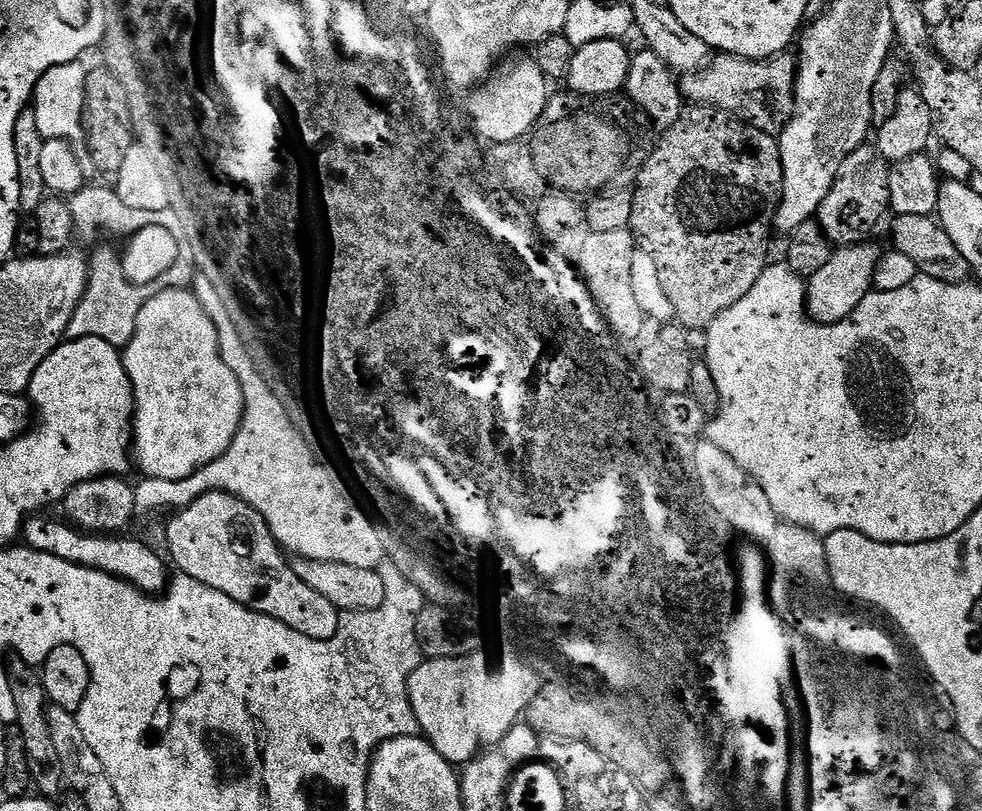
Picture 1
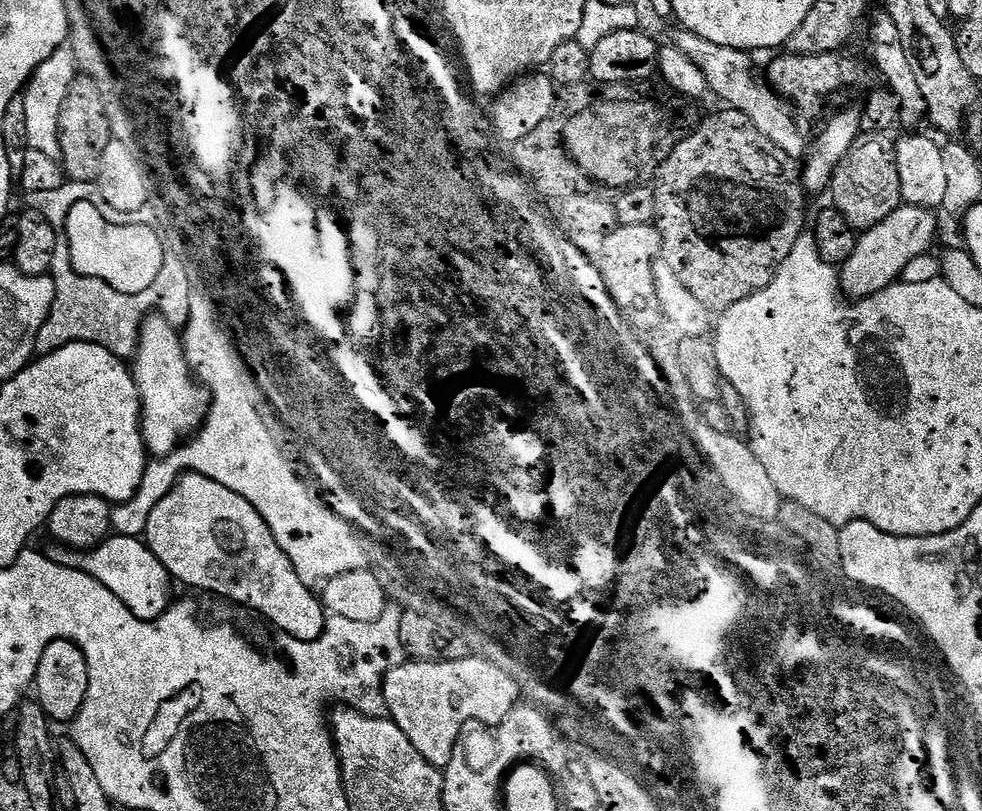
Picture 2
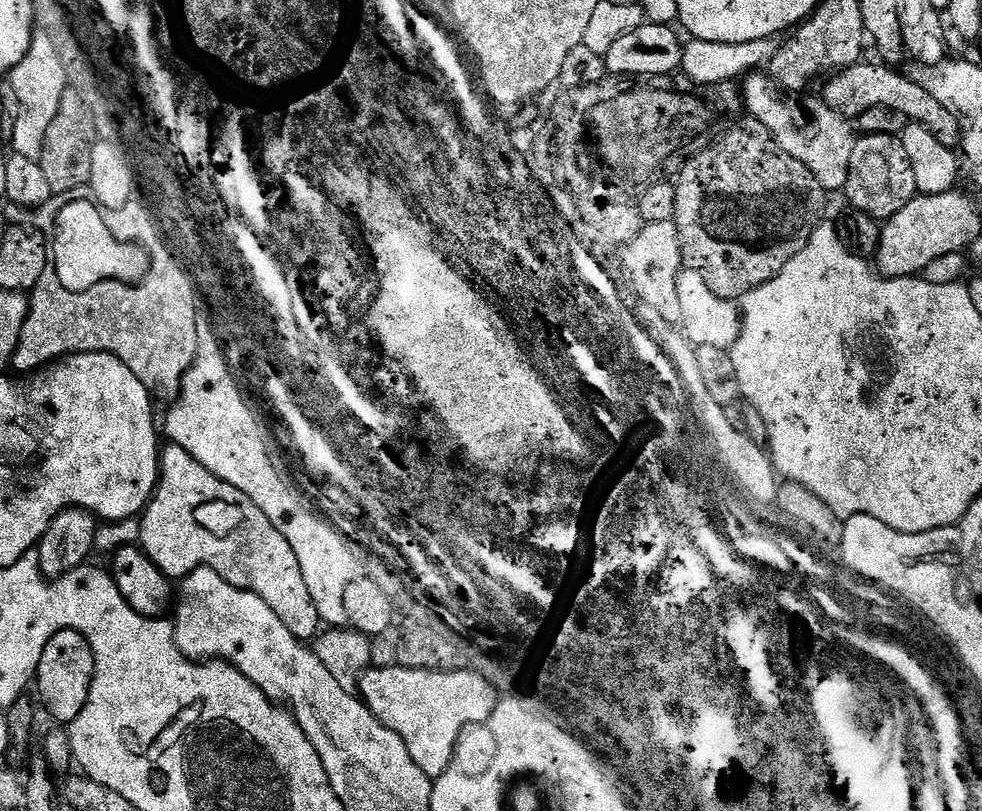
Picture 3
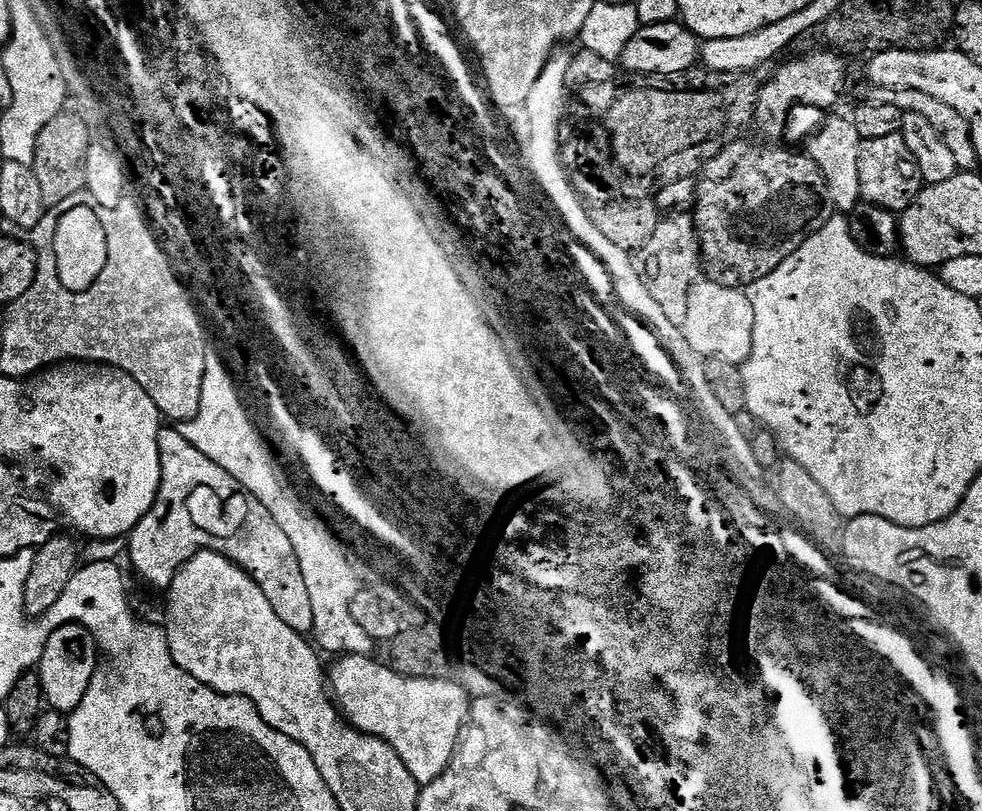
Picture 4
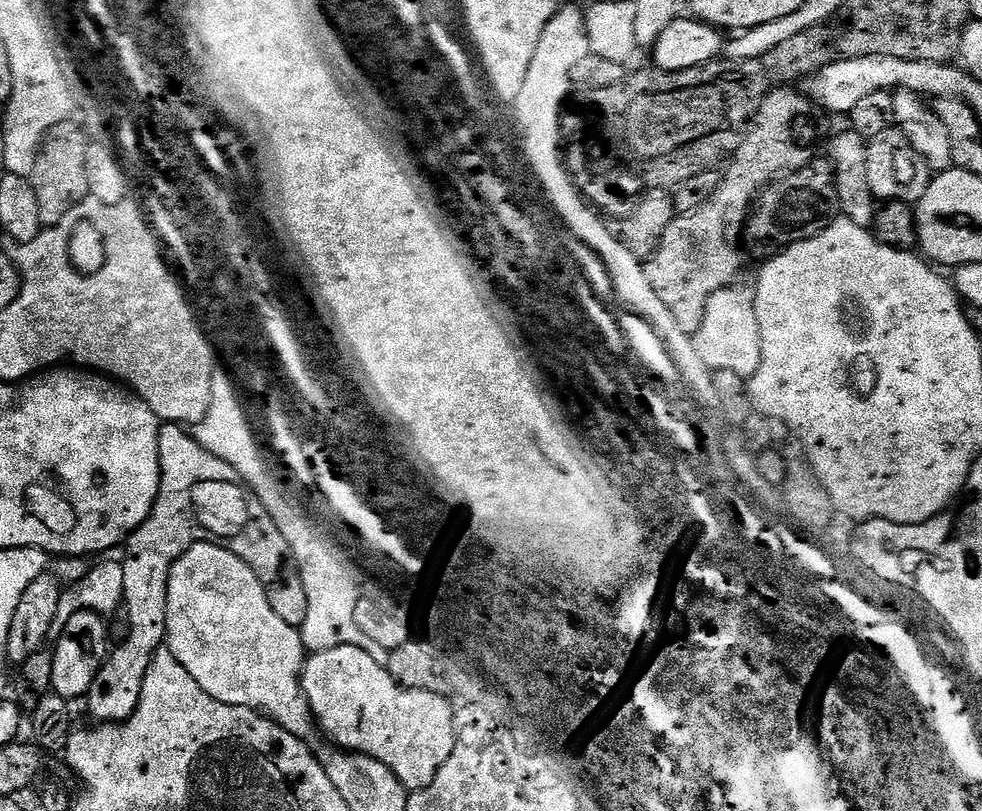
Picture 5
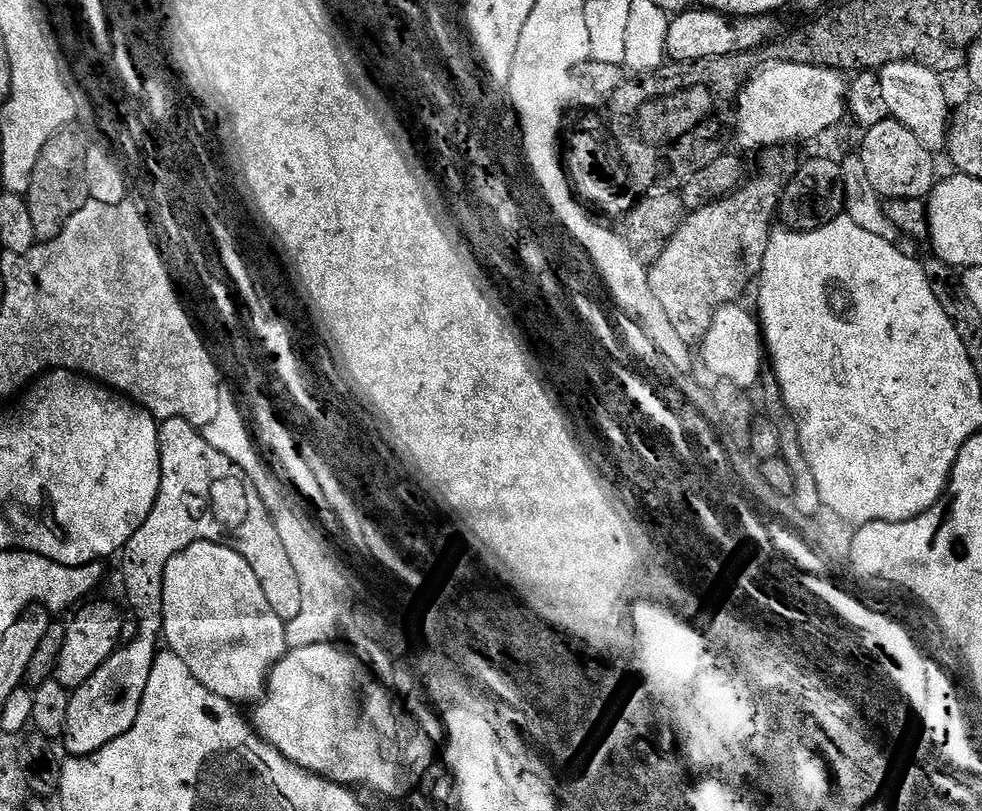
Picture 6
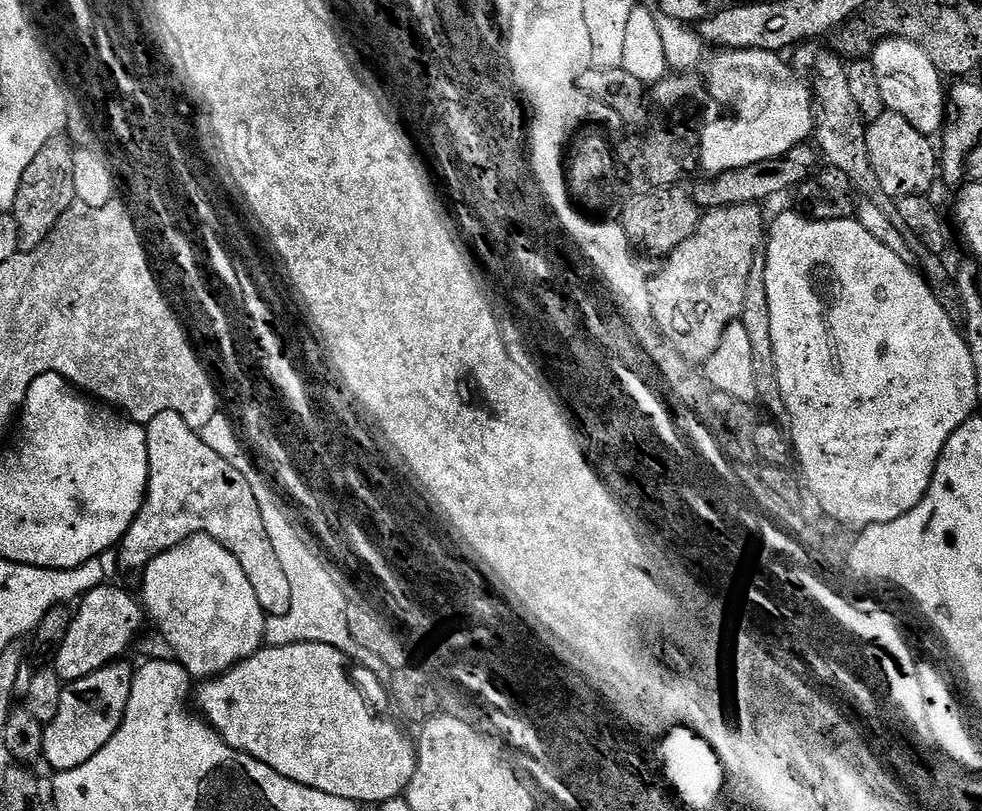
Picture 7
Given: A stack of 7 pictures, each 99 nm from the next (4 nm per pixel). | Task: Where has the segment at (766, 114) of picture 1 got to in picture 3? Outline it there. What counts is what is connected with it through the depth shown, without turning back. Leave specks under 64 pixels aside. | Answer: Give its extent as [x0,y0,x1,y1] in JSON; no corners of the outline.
[822,62,962,150]

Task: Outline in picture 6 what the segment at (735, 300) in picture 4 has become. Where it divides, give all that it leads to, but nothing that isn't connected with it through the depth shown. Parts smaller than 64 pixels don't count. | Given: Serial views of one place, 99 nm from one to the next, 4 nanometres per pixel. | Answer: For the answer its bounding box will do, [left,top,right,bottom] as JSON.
[702,302,766,390]

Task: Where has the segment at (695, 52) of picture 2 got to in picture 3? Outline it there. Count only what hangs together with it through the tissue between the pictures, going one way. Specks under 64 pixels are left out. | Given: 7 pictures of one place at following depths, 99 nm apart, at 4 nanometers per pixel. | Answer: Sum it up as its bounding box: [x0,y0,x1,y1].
[742,71,856,194]

